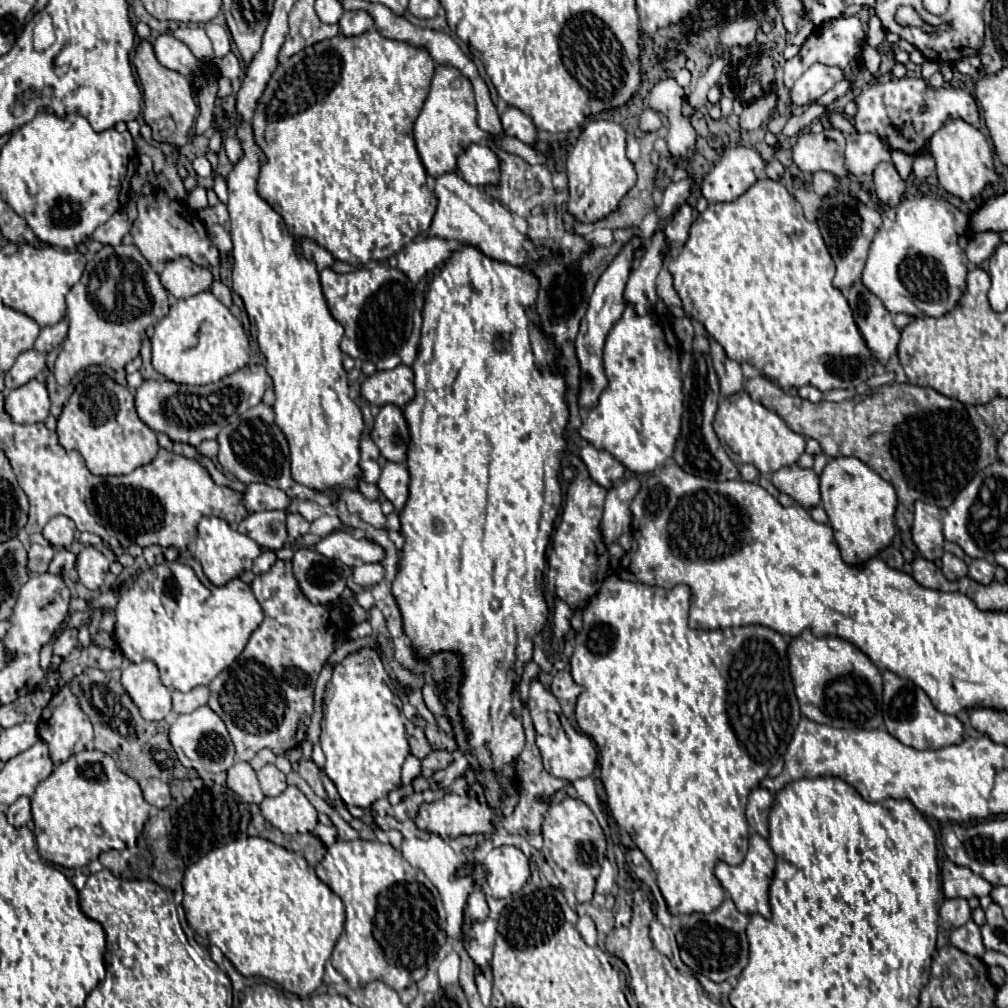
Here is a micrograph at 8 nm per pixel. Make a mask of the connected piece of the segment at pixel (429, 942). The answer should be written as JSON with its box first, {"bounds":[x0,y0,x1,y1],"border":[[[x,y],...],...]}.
{"bounds":[316,841,444,991],"border":[[[336,841],[328,847],[324,859],[316,865],[316,875],[324,881],[344,903],[346,923],[344,931],[334,947],[330,963],[334,969],[348,981],[352,989],[360,989],[370,981],[384,981],[394,991],[406,989],[412,981],[418,981],[426,975],[428,965],[434,961],[436,951],[444,945],[444,907],[440,901],[438,889],[432,881],[416,867],[412,867],[400,851],[390,843],[380,841]]]}

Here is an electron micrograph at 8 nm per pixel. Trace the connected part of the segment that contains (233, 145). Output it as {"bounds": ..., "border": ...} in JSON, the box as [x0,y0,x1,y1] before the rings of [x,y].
{"bounds":[224,137,244,165],"border":[[[226,137],[224,139],[224,151],[226,151],[226,155],[228,155],[228,159],[230,159],[232,165],[236,165],[240,161],[240,157],[244,155],[240,143],[234,137]]]}

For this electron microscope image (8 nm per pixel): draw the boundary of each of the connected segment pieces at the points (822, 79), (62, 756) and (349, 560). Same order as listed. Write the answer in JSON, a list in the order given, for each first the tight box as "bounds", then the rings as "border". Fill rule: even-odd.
[{"bounds":[790,64,844,105],"border":[[[813,64],[790,89],[790,105],[812,105],[842,81],[842,77],[844,71],[840,67]]]},{"bounds":[38,687,92,765],"border":[[[64,687],[58,693],[54,693],[52,701],[44,709],[42,719],[38,723],[38,735],[48,745],[48,751],[50,751],[50,757],[52,757],[54,765],[58,765],[58,763],[66,761],[70,755],[82,751],[92,741],[92,725],[90,725],[90,719],[82,713],[82,709],[78,705],[78,699],[70,691],[70,687]]]},{"bounds":[314,531,384,567],"border":[[[336,531],[328,537],[322,537],[314,545],[314,549],[316,553],[328,559],[336,559],[348,567],[358,567],[362,563],[376,563],[384,557],[382,547],[378,547],[376,543],[370,543],[368,539],[354,539],[350,533],[344,531]]]}]

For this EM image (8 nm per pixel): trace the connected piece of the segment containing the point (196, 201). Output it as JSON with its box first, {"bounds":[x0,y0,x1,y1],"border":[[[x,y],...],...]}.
{"bounds":[186,185,208,209],"border":[[[196,185],[190,193],[188,193],[188,199],[186,199],[188,207],[190,209],[206,209],[208,207],[208,201],[206,201],[206,189]]]}

